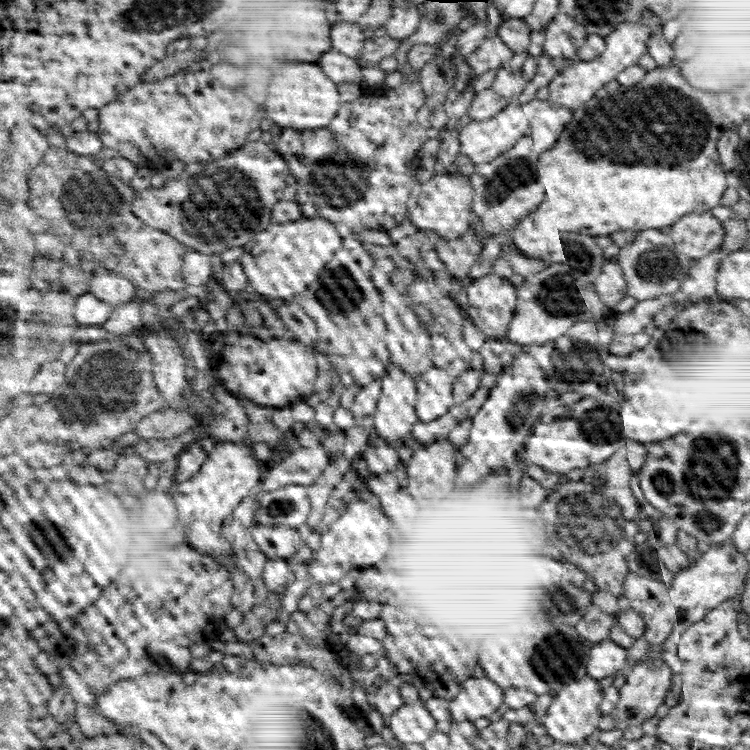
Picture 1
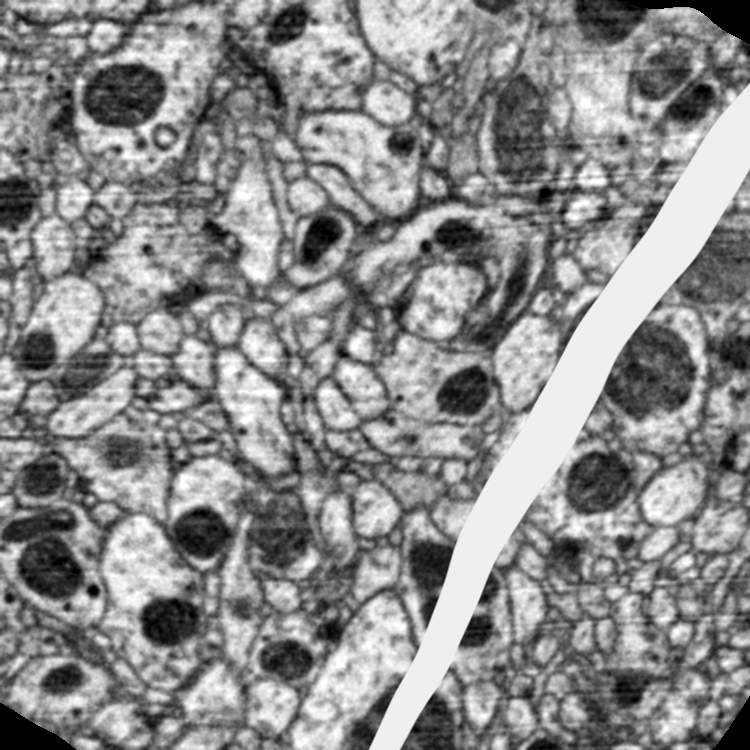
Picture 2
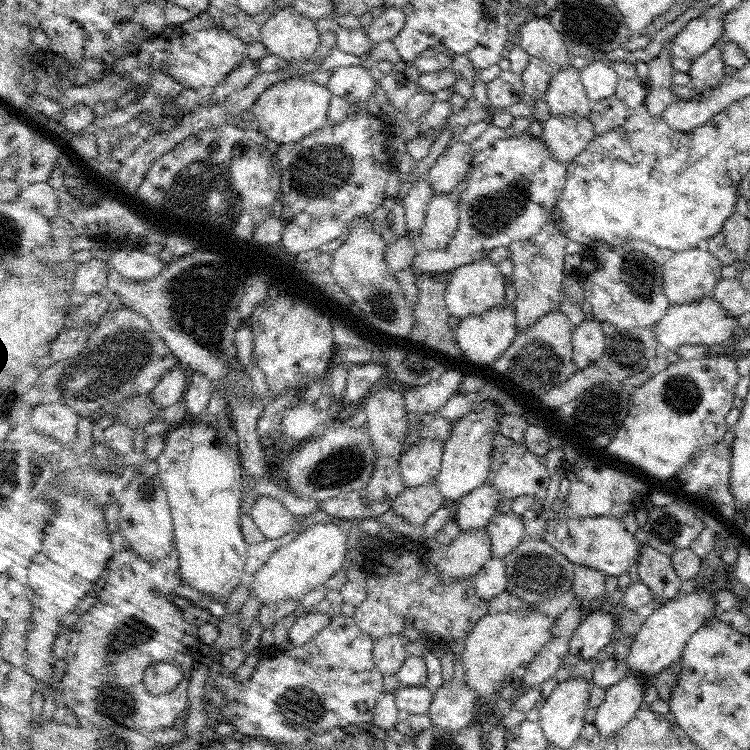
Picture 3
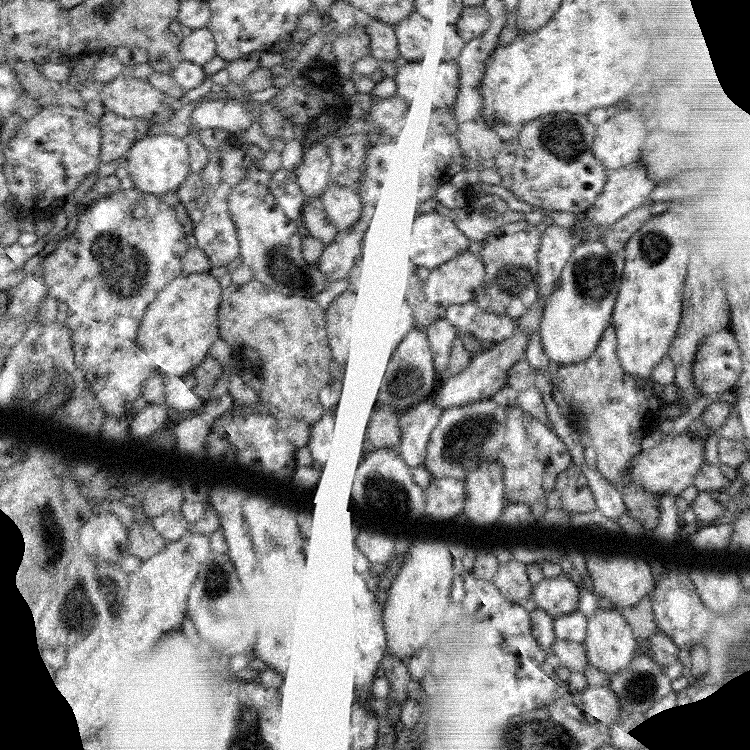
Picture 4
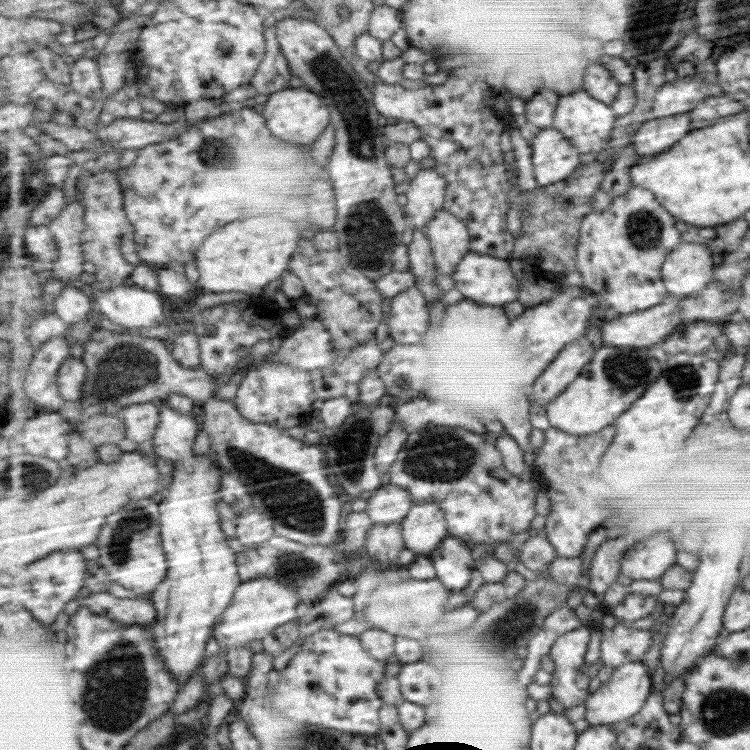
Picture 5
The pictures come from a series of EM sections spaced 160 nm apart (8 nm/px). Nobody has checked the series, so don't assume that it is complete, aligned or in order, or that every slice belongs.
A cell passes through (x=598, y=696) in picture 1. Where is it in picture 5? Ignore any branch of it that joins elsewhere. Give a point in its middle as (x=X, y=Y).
(x=554, y=743)

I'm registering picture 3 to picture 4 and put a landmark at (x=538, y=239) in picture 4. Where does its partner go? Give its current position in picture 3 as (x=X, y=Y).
(x=570, y=340)

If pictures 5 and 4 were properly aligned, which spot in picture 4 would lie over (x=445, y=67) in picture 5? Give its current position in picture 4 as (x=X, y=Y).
(x=274, y=64)

